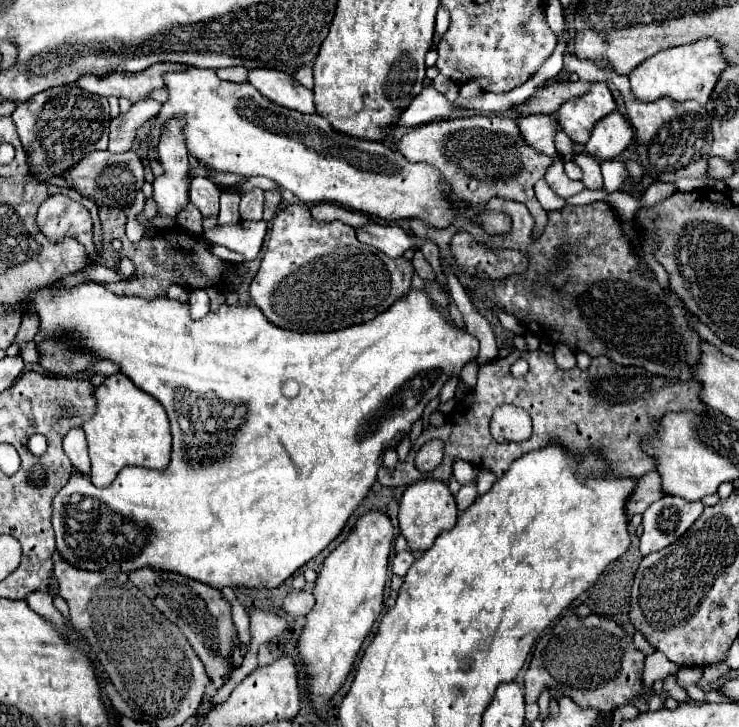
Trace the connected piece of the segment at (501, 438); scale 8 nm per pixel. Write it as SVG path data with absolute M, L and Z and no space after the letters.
M498 406L490 420L490 432L496 442L520 442L532 434L532 422L524 408Z

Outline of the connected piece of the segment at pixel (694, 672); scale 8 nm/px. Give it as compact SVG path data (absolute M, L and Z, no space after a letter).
M694 666L694 668L680 668L680 672L676 674L676 682L680 688L686 688L686 686L692 686L692 684L698 684L698 680L702 678L702 670L700 666Z

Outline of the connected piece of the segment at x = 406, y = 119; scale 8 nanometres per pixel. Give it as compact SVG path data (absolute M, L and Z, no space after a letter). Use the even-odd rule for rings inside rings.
M432 86L424 88L412 102L410 106L398 116L396 120L396 128L400 126L420 126L420 124L428 124L432 120L440 120L440 118L452 118L458 116L458 104L450 102L444 94L440 94L438 90L434 90Z

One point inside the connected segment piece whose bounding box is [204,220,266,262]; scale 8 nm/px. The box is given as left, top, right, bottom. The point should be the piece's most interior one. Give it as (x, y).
(246, 239)

